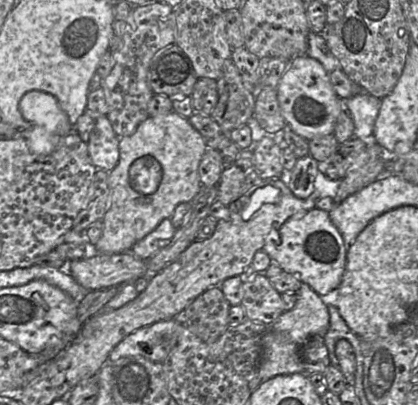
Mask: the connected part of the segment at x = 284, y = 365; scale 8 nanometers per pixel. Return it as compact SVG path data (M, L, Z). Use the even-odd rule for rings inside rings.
M302 283L296 292L297 301L293 309L284 311L273 322L261 340L261 361L259 377L262 382L278 375L304 374L304 361L301 356L303 346L313 336L324 337L329 327L327 305L309 285Z

